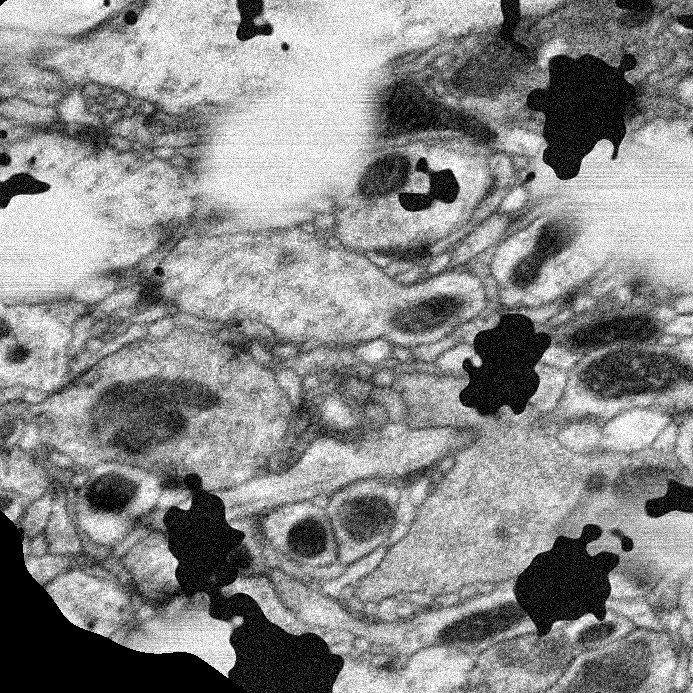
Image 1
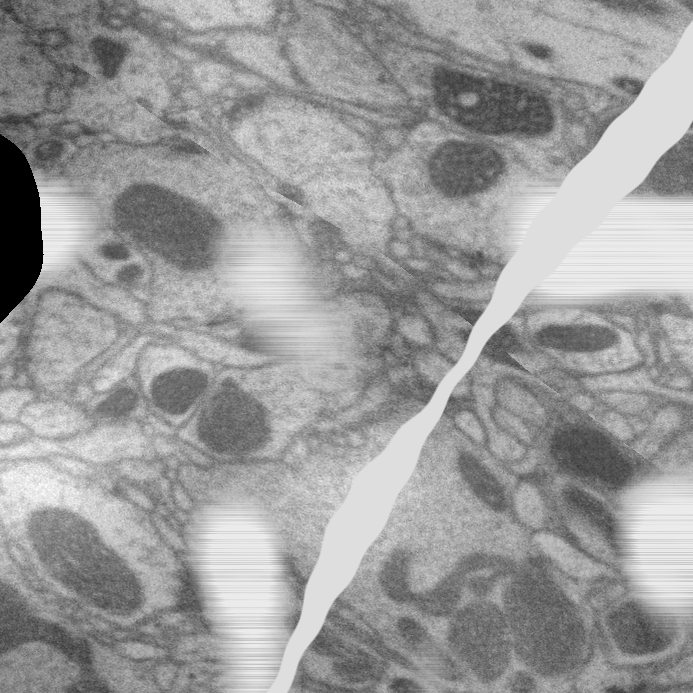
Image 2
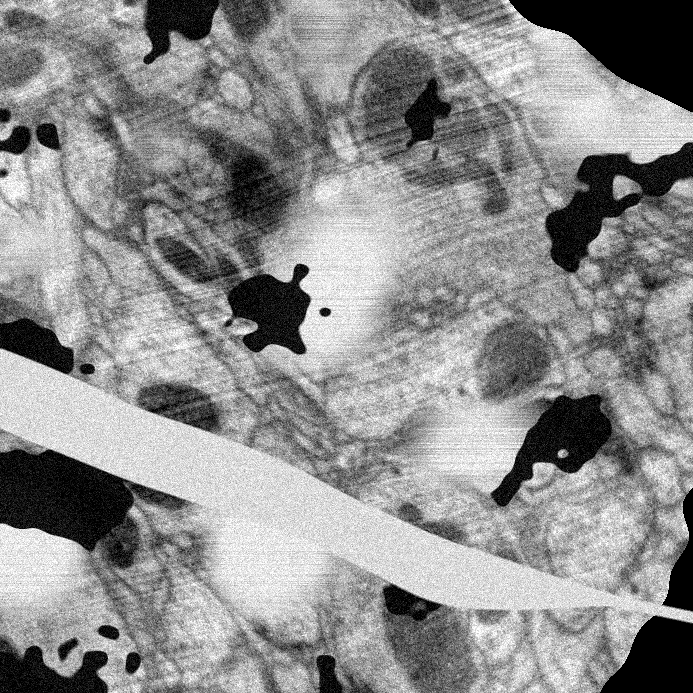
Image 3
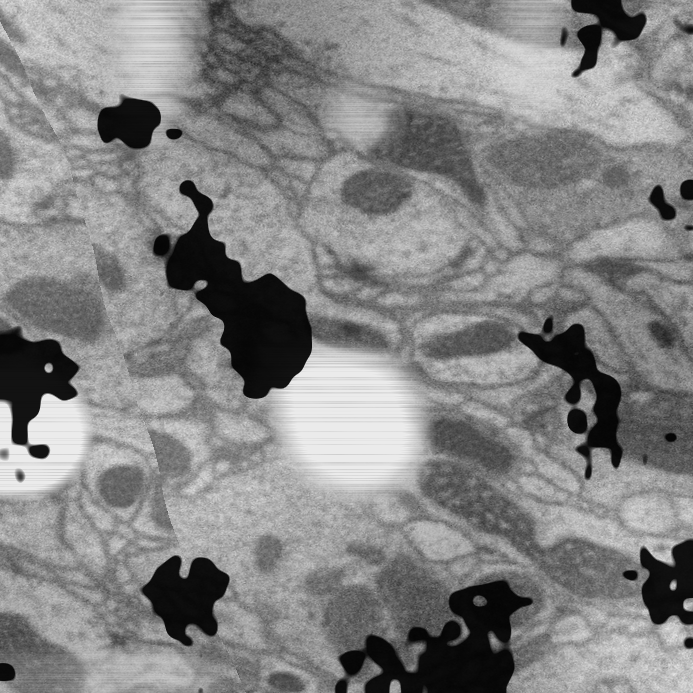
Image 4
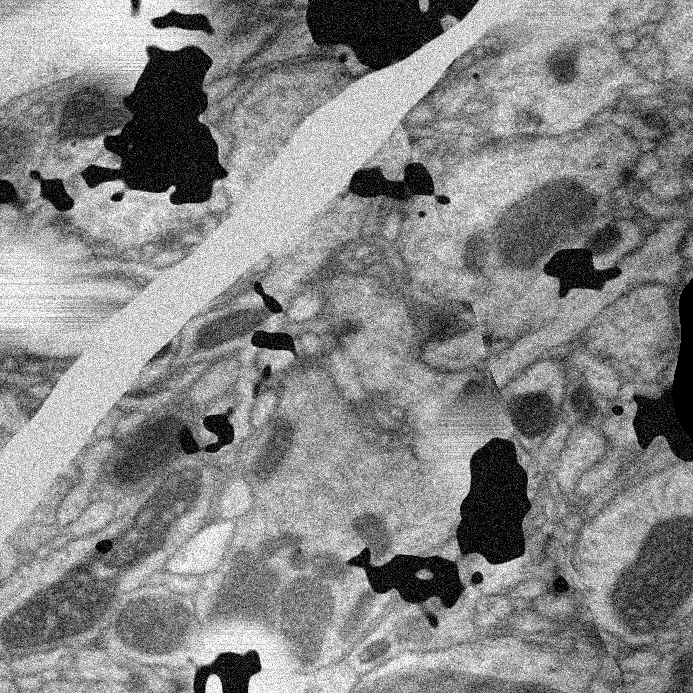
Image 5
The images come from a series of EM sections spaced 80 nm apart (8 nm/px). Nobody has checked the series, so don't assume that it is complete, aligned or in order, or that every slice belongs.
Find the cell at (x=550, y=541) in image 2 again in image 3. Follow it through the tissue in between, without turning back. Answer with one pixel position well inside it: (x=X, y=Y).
(x=341, y=142)

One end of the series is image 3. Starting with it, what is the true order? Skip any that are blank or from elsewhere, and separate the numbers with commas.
3, 2, 5, 4, 1

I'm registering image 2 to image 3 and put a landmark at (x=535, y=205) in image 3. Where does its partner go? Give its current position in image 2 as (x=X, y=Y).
(x=358, y=603)

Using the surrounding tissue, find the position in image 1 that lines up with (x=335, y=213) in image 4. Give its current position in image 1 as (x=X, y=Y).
(x=362, y=219)

